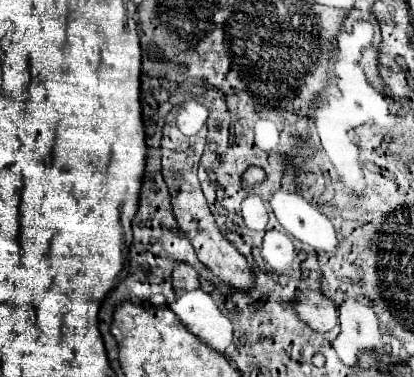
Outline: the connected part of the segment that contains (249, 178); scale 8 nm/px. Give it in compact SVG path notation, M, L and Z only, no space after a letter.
M251 167L243 175L243 183L245 183L245 187L253 187L255 183L261 183L263 177L265 177L265 171L261 171L259 167Z

